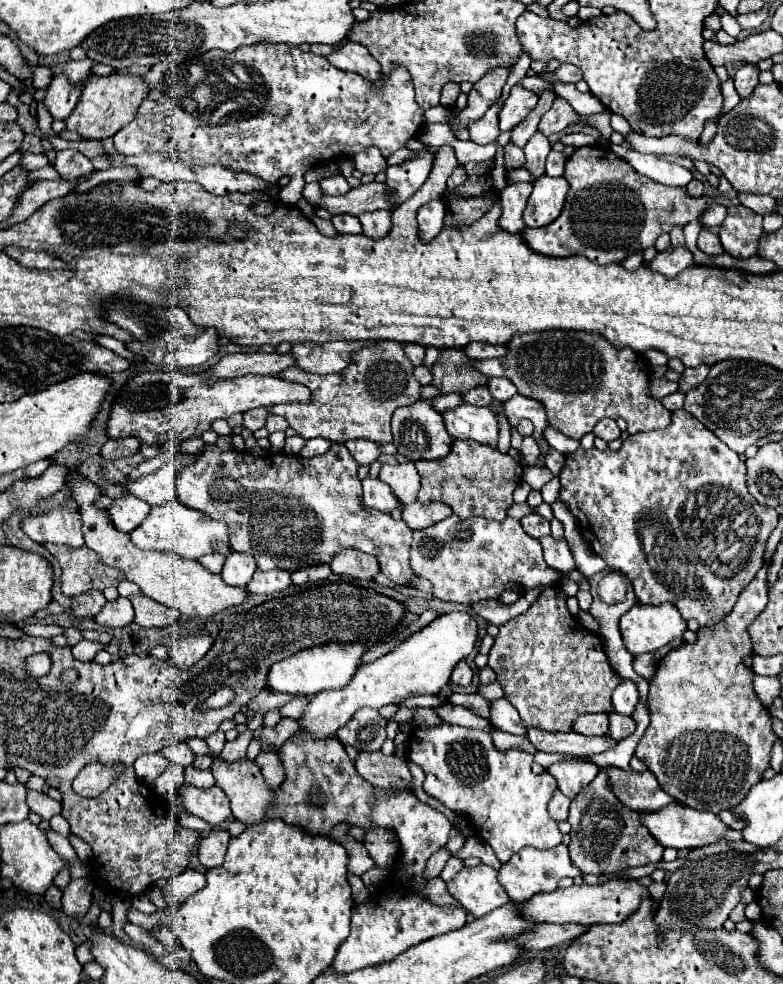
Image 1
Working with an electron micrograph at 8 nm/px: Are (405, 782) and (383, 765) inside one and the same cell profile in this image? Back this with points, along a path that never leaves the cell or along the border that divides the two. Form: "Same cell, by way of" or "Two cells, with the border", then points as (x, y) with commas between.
Same cell, by way of (401, 783)

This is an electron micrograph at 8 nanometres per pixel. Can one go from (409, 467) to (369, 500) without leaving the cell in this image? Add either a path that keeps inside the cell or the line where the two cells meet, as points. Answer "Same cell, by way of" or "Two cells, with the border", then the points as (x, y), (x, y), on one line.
Two cells, with the border (378, 477), (391, 487), (393, 494), (397, 495), (397, 498), (401, 501), (402, 505)

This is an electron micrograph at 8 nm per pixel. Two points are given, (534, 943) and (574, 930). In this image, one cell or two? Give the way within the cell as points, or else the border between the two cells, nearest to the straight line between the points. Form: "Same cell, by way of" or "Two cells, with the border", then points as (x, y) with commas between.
Same cell, by way of (554, 940)

